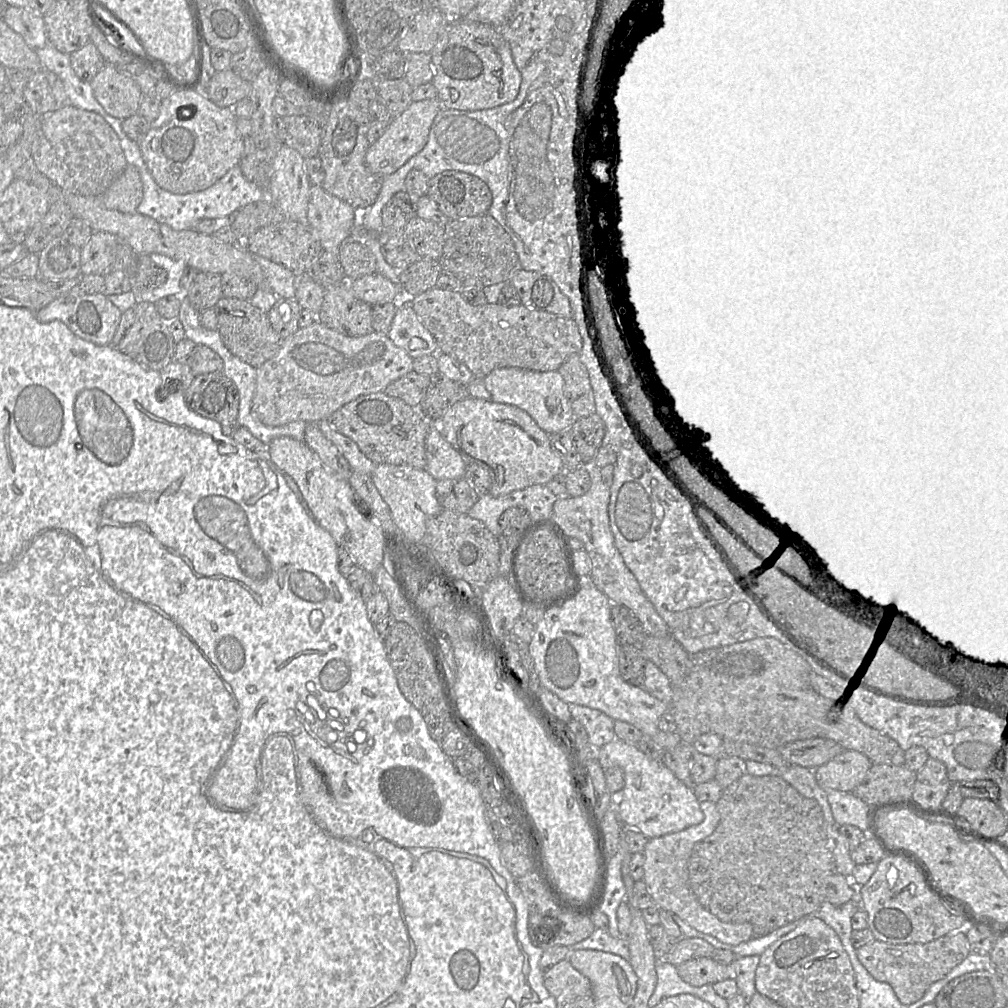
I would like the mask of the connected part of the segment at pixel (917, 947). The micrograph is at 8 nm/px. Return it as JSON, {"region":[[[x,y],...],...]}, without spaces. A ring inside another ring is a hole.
{"region":[[[961,928],[929,943],[890,944],[875,939],[857,949],[857,956],[874,979],[888,983],[899,1001],[910,1005],[920,1000],[933,983],[945,977],[969,956],[971,949],[966,934],[969,928]]]}

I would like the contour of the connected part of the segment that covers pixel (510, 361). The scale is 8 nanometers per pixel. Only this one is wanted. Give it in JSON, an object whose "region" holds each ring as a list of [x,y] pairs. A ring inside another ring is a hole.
{"region":[[[437,287],[403,299],[408,299],[419,320],[434,337],[438,353],[465,364],[476,378],[484,378],[500,368],[558,371],[570,356],[579,355],[582,347],[582,339],[572,319],[532,310],[521,304],[473,306],[464,299],[461,291]]]}

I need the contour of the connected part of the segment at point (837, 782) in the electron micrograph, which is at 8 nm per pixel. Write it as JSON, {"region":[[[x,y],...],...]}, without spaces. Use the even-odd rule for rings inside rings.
{"region":[[[843,750],[813,771],[823,789],[851,793],[864,780],[872,765],[873,763],[864,754]]]}

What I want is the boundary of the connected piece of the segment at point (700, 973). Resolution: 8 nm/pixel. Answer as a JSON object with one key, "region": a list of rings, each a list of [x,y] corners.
{"region":[[[710,957],[693,958],[677,966],[686,983],[701,987],[733,977],[732,965],[724,965]]]}

